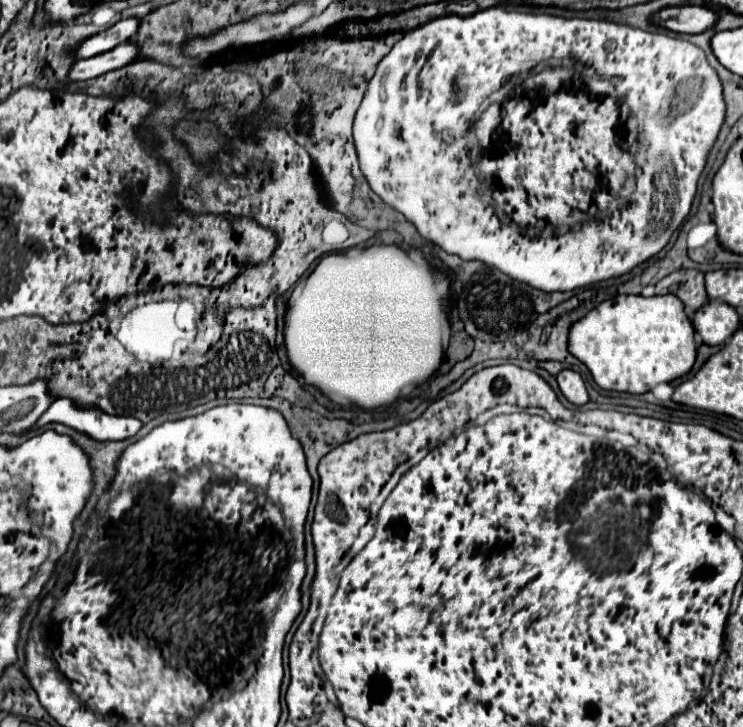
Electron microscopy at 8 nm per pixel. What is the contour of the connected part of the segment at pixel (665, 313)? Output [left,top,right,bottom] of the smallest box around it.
[568,294,696,394]

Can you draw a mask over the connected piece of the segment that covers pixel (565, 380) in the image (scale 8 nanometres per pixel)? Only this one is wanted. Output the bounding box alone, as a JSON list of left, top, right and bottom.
[556,370,588,406]

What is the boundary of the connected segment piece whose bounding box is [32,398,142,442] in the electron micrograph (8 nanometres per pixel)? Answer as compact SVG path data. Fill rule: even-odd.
M68 398L56 400L48 408L48 412L44 412L44 416L40 416L40 420L32 426L32 430L42 428L50 422L58 422L68 428L74 428L76 432L86 434L98 442L126 440L142 428L142 422L132 416L106 416L98 408L90 408L90 410L76 408Z

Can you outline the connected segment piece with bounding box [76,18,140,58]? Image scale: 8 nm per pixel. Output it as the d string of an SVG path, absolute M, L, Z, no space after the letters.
M124 18L118 24L114 24L112 28L90 36L88 40L84 40L80 44L80 48L76 50L78 58L90 58L96 56L100 52L108 52L112 48L116 48L122 42L128 42L140 28L140 18Z

